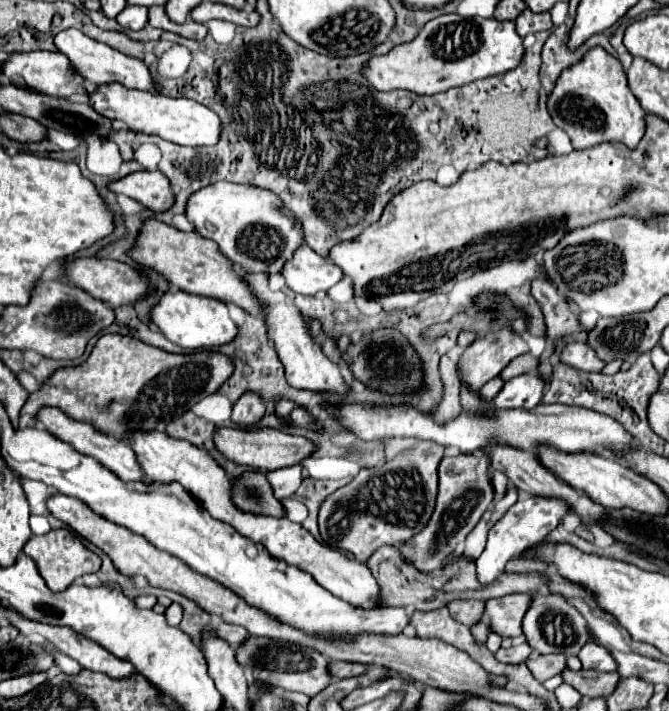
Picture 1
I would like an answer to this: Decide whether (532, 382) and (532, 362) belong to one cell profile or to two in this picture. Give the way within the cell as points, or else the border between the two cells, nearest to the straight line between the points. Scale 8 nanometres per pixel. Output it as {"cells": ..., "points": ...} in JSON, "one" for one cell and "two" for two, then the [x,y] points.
{"cells":"two","points":[[505,382],[508,382],[510,379],[513,379],[514,377],[517,377],[518,375],[527,372],[537,372]]}

